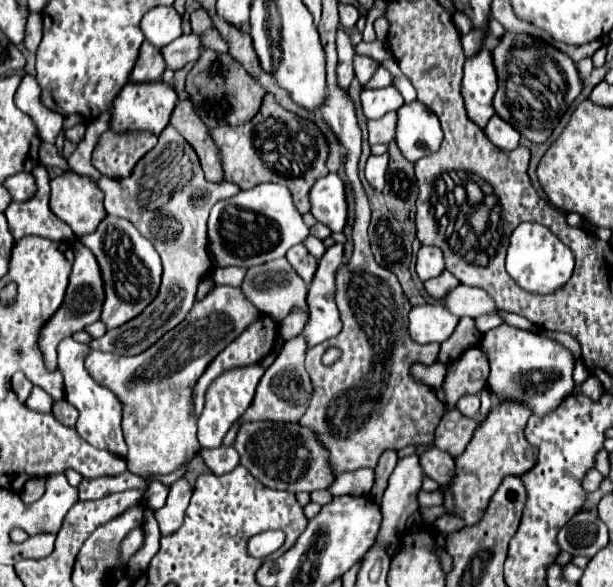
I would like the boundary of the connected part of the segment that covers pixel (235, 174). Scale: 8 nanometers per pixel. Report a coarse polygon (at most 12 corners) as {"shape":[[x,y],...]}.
{"shape":[[267,94],[257,116],[211,130],[225,180],[291,190],[301,214],[329,174],[315,122]]}

